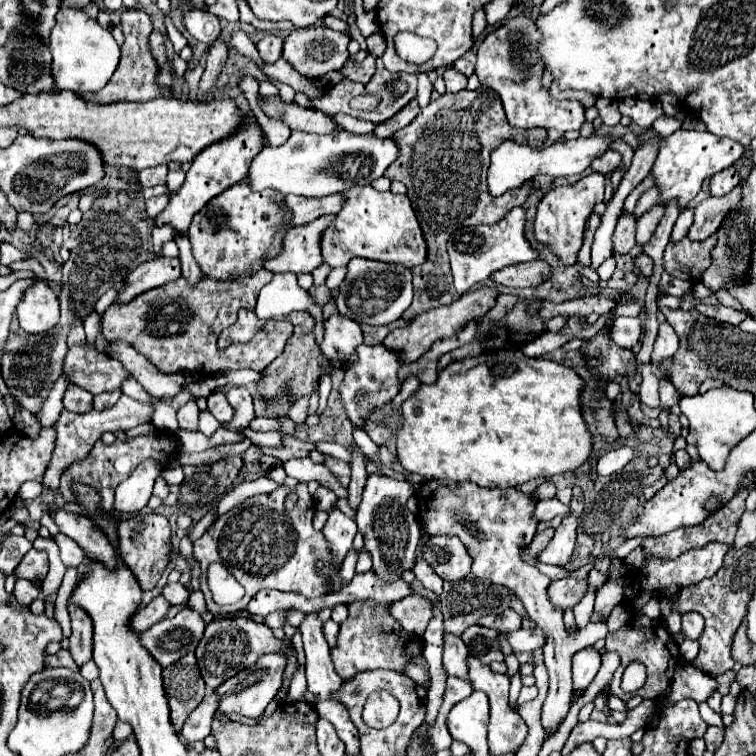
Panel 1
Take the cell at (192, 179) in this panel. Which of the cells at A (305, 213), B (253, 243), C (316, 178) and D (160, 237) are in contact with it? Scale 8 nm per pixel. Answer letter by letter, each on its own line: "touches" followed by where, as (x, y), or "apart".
A: apart
B: touches (209, 200)
C: touches (253, 159)
D: touches (169, 224)

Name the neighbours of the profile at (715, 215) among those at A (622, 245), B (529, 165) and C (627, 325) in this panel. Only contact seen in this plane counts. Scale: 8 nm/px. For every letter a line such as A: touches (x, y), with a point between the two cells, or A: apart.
A: apart
B: apart
C: apart

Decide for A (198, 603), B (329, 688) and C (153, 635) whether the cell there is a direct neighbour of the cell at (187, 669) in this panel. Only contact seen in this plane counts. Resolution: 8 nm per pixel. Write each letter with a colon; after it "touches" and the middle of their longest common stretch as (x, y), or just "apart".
A: apart
B: apart
C: touches (179, 659)

